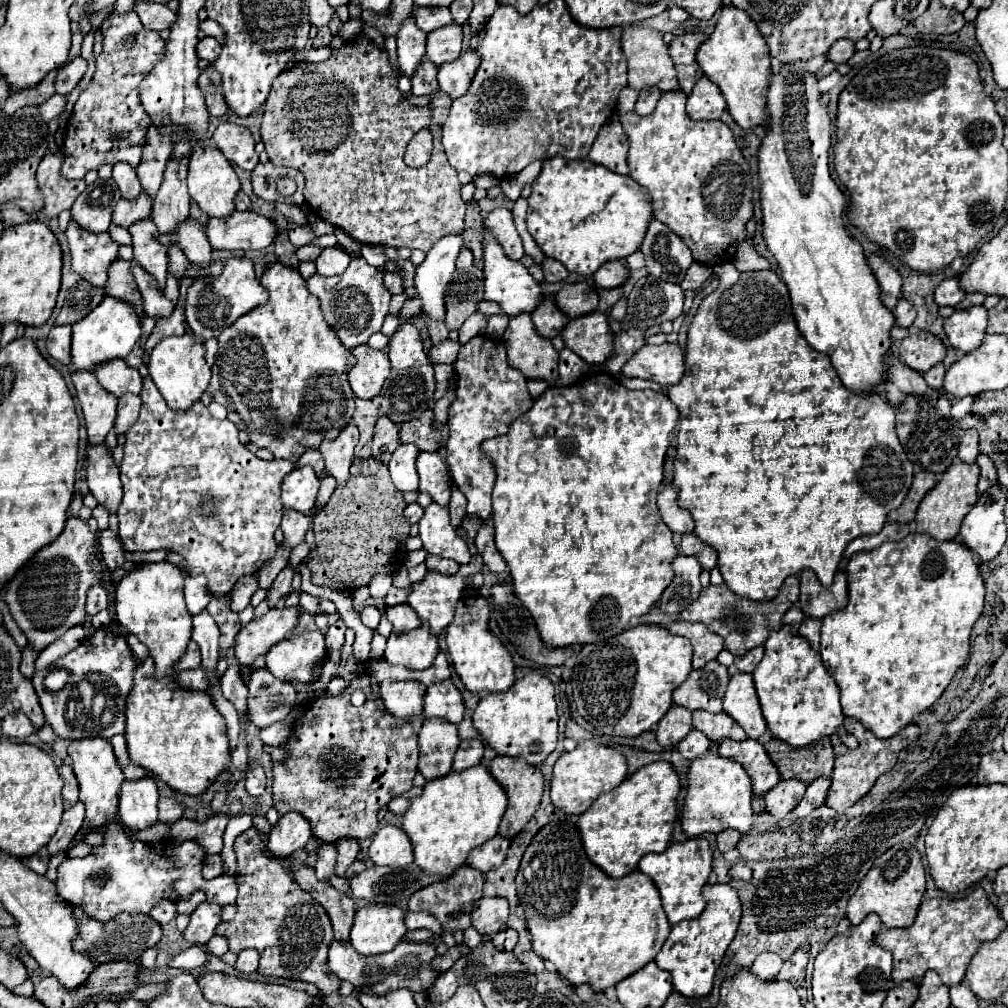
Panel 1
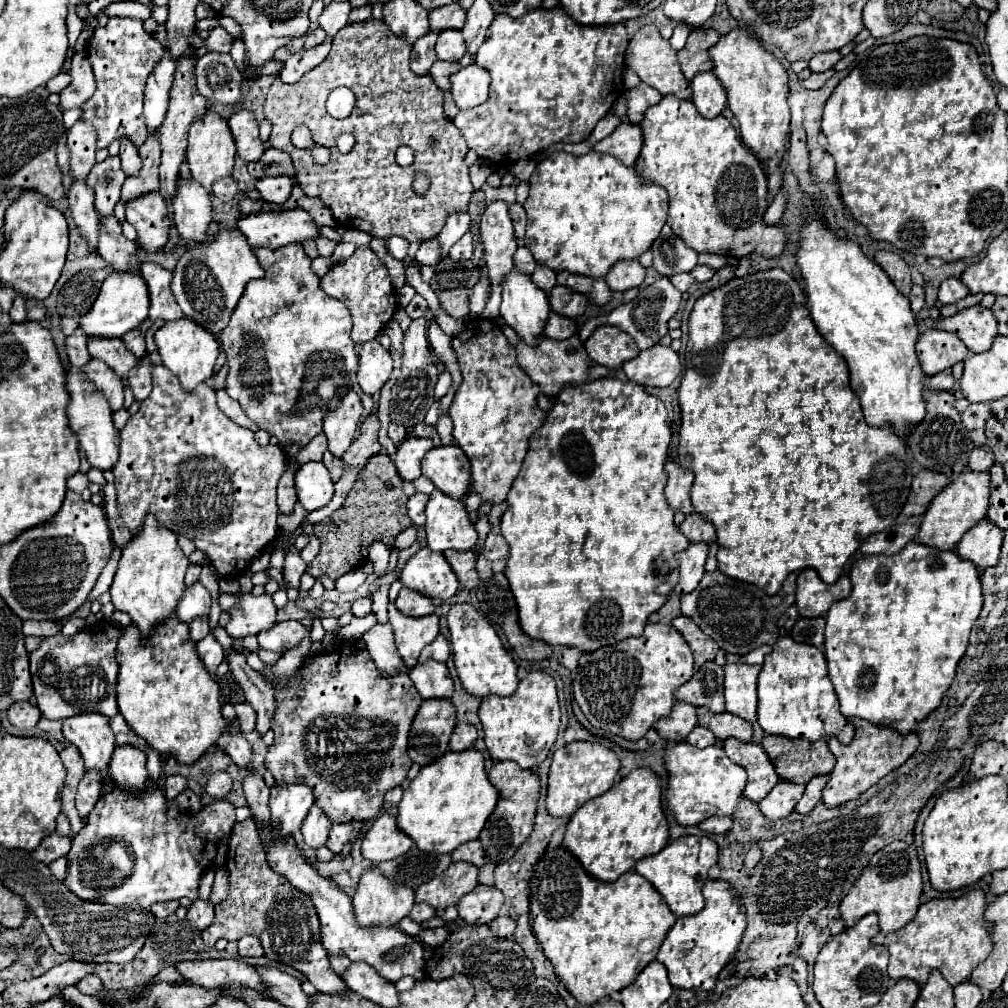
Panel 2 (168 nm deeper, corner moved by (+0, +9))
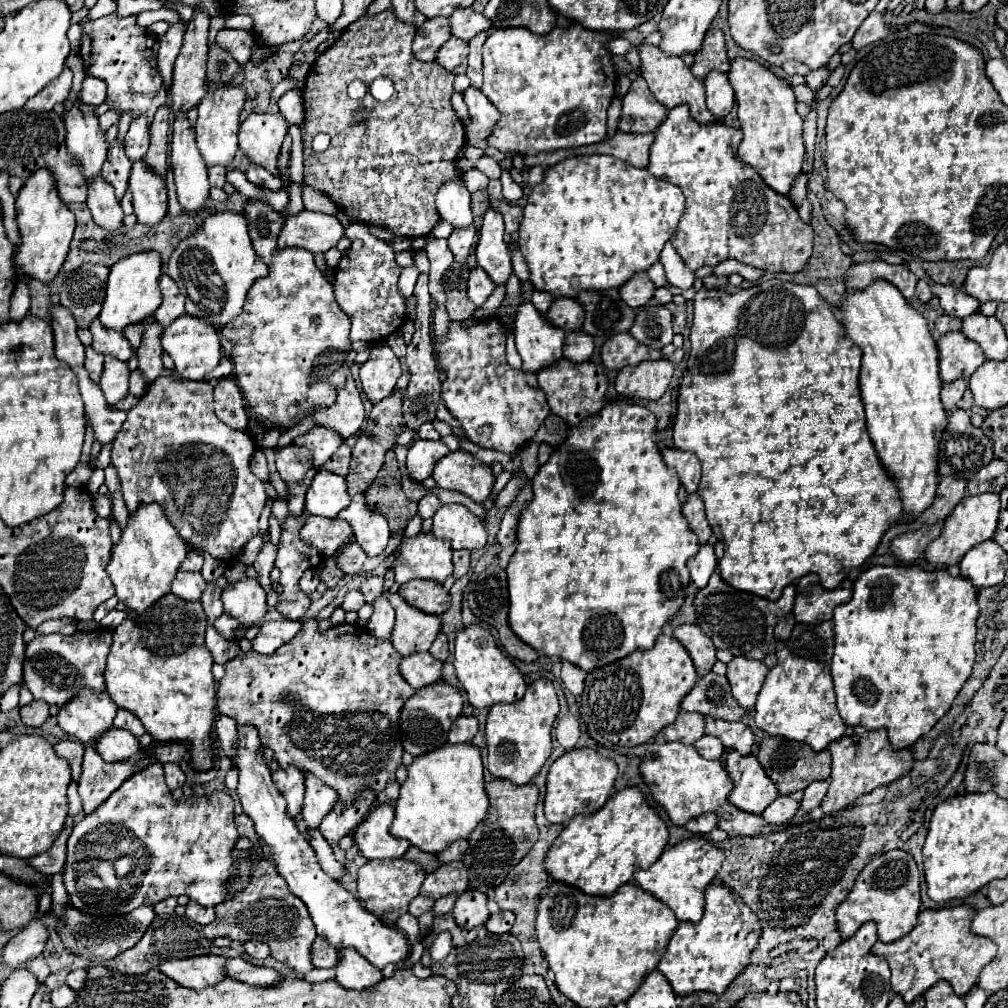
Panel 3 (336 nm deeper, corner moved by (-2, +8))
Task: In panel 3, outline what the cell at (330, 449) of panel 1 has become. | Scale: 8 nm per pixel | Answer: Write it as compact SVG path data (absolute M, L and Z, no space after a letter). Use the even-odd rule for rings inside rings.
M349 377L345 387L337 391L337 401L315 415L317 425L337 431L343 439L353 437L359 431L363 419L365 419L363 399L355 387L353 377Z

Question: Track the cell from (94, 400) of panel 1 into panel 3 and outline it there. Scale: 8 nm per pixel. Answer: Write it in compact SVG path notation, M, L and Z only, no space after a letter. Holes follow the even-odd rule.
M107 355L105 367L101 373L101 389L103 389L109 405L119 403L127 395L127 389L129 389L129 367L127 367L127 363Z

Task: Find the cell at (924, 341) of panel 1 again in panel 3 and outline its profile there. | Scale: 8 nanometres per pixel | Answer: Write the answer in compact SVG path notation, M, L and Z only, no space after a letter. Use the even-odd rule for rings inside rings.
M961 331L943 335L937 341L939 351L939 375L943 381L969 379L973 371L985 361L981 347L967 339Z

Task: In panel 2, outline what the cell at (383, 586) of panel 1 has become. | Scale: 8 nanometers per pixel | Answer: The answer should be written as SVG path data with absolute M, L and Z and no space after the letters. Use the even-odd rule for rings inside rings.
M375 540L369 548L369 554L367 558L373 562L375 566L375 574L377 576L383 576L383 572L387 570L387 564L389 564L389 548L381 542L381 540Z

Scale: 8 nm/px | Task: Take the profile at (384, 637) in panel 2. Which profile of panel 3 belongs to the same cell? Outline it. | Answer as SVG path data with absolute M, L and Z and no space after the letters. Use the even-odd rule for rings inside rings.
M379 597L375 603L375 613L371 615L369 623L367 623L367 631L375 637L375 639L389 639L393 625L395 625L395 611L391 607L391 603L387 601L387 597Z

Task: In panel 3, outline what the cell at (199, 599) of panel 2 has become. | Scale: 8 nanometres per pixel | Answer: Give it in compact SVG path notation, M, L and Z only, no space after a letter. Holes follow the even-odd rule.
M179 569L177 579L173 581L171 593L185 601L199 601L205 587L207 587L207 581L201 577L201 573L187 573L187 571Z

